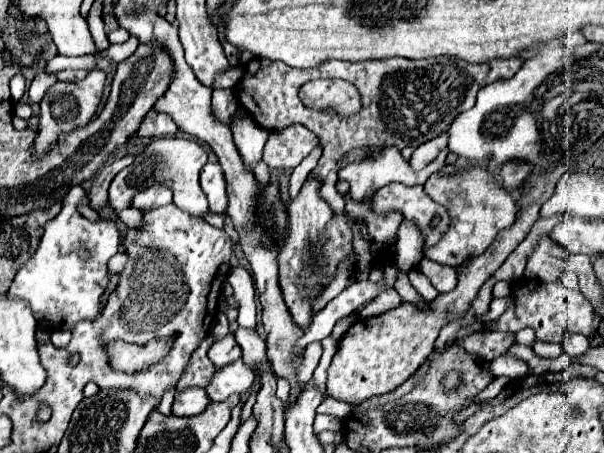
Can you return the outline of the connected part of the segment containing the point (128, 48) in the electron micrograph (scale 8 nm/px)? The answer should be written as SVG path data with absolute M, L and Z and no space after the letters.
M131 36L127 42L123 42L123 44L113 44L113 46L109 46L109 50L105 52L105 54L99 54L99 58L103 58L103 60L115 60L115 62L121 62L121 60L125 60L125 58L129 58L135 50L137 50L137 46L139 46L139 40L135 38L135 36Z

